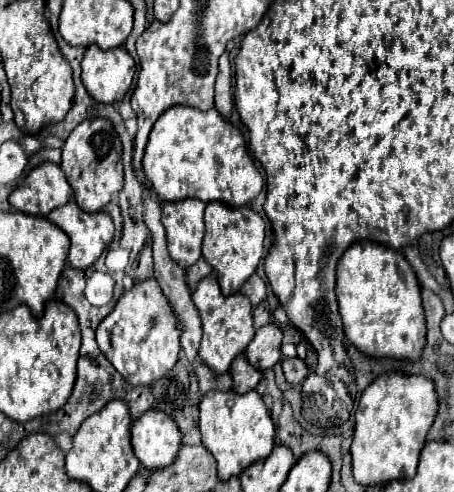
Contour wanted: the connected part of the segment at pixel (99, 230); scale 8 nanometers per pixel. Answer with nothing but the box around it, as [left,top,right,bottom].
[47,200,113,268]

